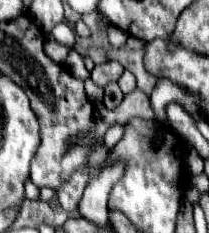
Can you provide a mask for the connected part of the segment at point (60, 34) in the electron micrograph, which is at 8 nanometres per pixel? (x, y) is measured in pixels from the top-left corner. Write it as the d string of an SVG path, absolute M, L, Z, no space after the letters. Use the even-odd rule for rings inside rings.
M63 23L63 25L55 25L55 29L53 29L51 35L55 37L55 41L63 43L65 47L75 49L75 33L71 31L71 27L69 27L67 23Z

